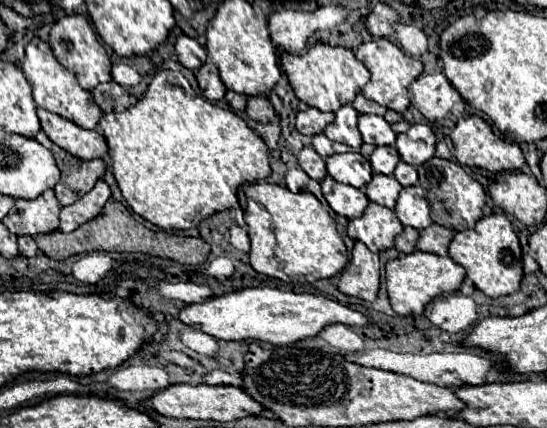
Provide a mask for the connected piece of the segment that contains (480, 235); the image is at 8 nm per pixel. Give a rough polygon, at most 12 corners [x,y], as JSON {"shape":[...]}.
{"shape":[[505,215],[455,233],[449,257],[493,299],[521,289],[523,253]]}

